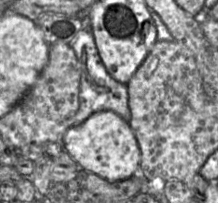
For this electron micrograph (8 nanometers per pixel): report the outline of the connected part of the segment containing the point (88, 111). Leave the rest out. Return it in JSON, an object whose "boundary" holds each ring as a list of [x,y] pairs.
{"boundary":[[[89,28],[81,29],[70,43],[80,65],[79,109],[74,125],[79,125],[92,114],[100,111],[112,111],[126,122],[130,122],[131,112],[128,105],[128,89],[125,84],[116,81],[107,72],[99,55],[94,36]]]}

